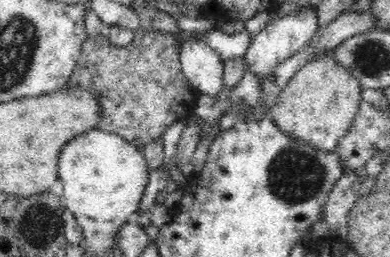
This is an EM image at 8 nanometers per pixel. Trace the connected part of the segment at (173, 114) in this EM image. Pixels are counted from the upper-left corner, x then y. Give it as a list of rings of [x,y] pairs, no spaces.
[[[141,27],[134,31],[133,41],[126,46],[113,45],[106,33],[95,37],[88,35],[76,68],[66,85],[71,88],[84,87],[96,96],[101,114],[100,122],[96,125],[97,129],[116,133],[123,139],[135,143],[137,147],[145,147],[153,141],[162,139],[163,133],[175,121],[188,121],[194,114],[199,92],[183,75],[179,59],[181,41],[181,35],[173,32],[146,30]]]

